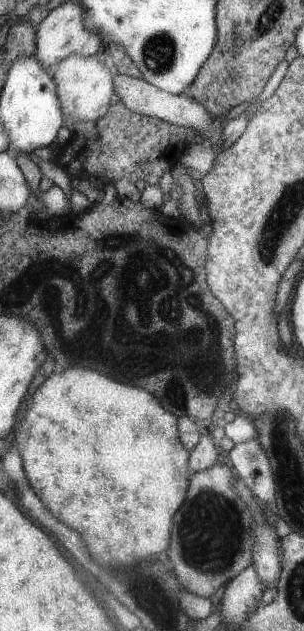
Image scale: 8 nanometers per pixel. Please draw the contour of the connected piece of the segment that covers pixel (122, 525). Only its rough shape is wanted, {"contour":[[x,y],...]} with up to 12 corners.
{"contour":[[70,367],[28,479],[110,571],[158,559],[189,488],[176,417]]}

